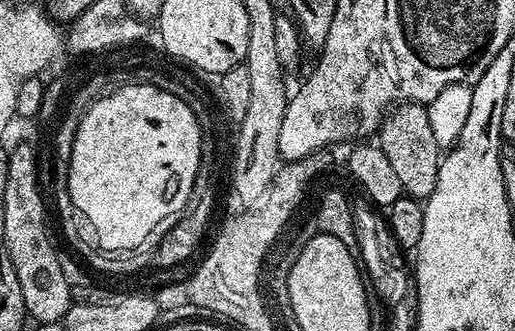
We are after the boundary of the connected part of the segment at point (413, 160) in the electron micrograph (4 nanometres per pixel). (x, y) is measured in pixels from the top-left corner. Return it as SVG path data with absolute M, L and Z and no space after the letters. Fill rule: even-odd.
M404 101L396 104L382 118L379 128L380 135L380 149L383 151L384 156L387 157L392 168L395 169L402 192L408 198L418 201L428 199L429 194L432 193L437 184L443 158L442 148L437 146L435 137L432 136L428 106Z

